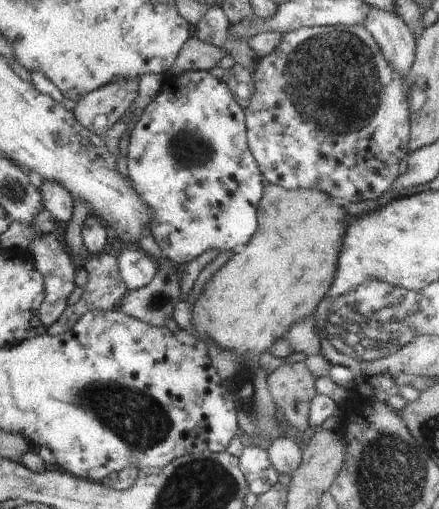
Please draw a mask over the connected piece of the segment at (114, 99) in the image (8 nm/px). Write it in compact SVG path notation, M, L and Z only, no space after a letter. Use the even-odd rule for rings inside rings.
M118 79L87 93L72 111L76 121L103 135L132 106L138 97L138 83L138 79Z

